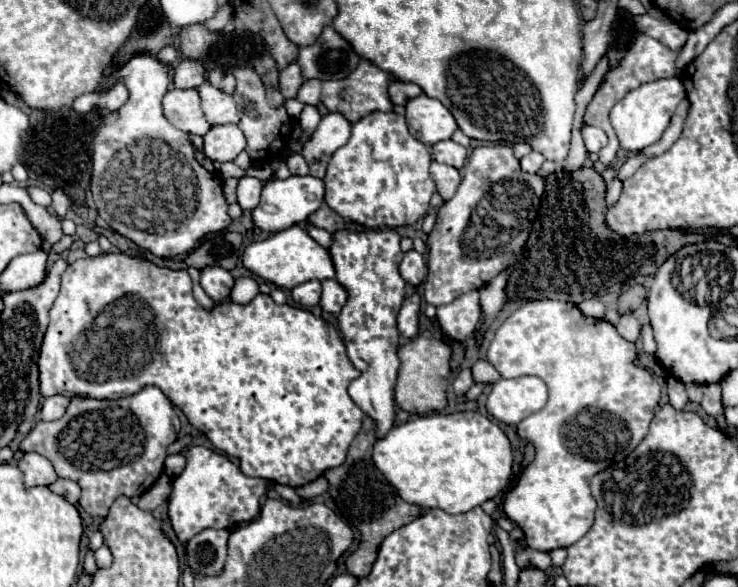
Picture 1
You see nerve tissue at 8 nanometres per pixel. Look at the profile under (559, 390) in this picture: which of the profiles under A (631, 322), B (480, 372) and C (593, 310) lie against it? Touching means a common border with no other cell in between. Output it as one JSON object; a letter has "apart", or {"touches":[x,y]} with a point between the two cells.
{"A":{"touches":[622,336]},"B":{"touches":[493,366]},"C":{"touches":[587,315]}}

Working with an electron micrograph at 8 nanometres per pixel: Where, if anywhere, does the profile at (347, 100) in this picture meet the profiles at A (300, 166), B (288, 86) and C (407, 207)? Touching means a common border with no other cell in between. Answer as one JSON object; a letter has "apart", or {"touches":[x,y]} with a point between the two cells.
{"A":"apart","B":"apart","C":{"touches":[370,113]}}

